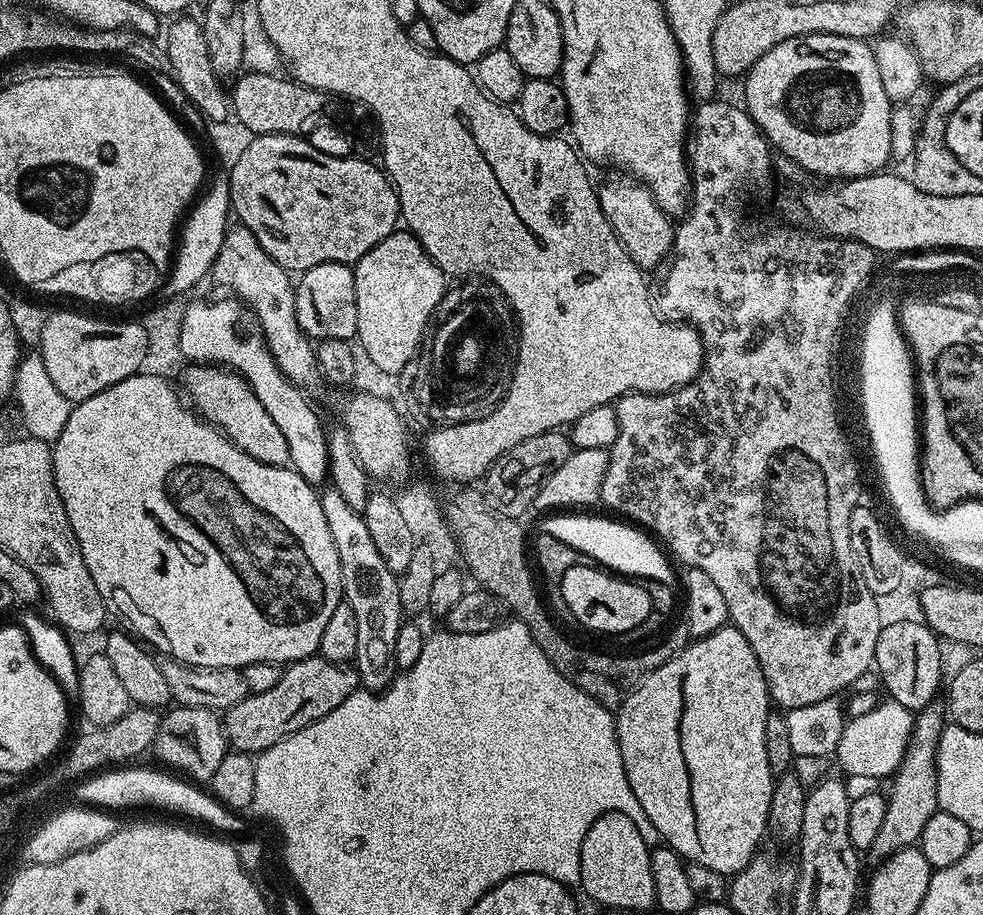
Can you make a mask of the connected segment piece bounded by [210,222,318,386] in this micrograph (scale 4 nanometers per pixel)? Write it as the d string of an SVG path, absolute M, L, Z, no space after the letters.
M236 222L228 228L225 240L222 242L221 250L218 252L216 261L211 268L210 276L211 279L216 279L222 287L229 288L232 291L229 293L235 299L244 301L252 309L252 313L256 316L256 321L260 323L260 328L264 332L264 340L268 344L268 349L278 366L278 370L282 370L282 374L289 382L297 386L305 386L304 384L314 383L316 376L318 380L316 349L313 341L309 340L300 331L298 318L294 310L296 289L293 277L290 275L288 269L281 266L278 262L274 262L274 258L270 258L270 254L266 254L266 250L262 250L258 238L254 238L254 234L246 225Z

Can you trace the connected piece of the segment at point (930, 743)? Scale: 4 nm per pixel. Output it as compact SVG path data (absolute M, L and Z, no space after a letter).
M933 702L915 713L904 757L890 777L892 789L887 789L886 792L886 818L882 821L882 827L878 829L870 849L873 861L885 860L898 850L913 847L919 841L926 822L930 822L932 815L939 809L936 751L946 727L946 712L938 705L939 703Z

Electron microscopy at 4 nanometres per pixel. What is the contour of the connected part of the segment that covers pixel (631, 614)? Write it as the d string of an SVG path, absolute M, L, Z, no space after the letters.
M579 562L566 570L565 576L558 581L558 587L558 595L574 612L574 617L592 634L615 634L634 630L654 611L652 597L647 593L643 583L613 574L588 562Z

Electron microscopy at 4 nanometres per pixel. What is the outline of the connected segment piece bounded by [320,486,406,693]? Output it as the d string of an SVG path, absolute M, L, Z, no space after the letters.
M331 486L320 492L322 514L326 514L326 526L330 526L330 538L334 538L334 550L338 550L338 562L342 570L343 603L354 610L354 630L358 630L358 642L354 645L352 660L360 676L361 685L369 692L383 692L398 675L394 658L394 638L405 623L406 613L400 597L400 581L397 573L382 562L382 554L374 547L374 538L366 530L361 513L353 510L346 498Z

